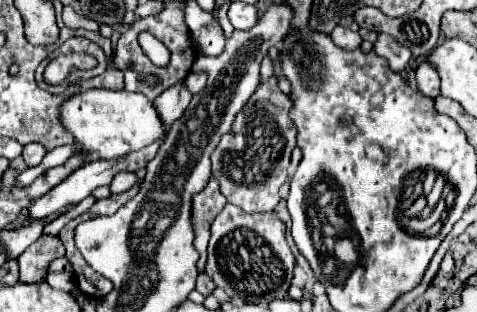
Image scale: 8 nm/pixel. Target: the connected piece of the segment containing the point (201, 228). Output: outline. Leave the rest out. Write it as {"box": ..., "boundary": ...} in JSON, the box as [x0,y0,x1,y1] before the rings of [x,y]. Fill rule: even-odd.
{"box":[192,177,226,271],"boundary":[[[212,177],[202,193],[198,193],[192,201],[192,221],[194,221],[194,247],[200,253],[198,259],[198,271],[204,269],[206,265],[206,245],[210,239],[210,225],[216,219],[216,215],[224,209],[226,197],[220,193],[216,179]]]}

